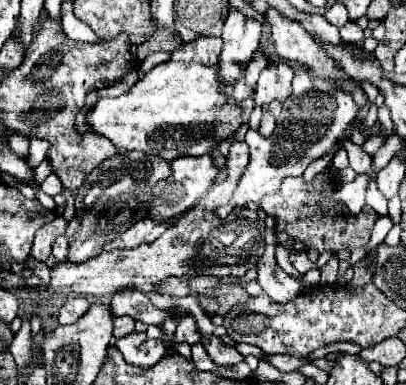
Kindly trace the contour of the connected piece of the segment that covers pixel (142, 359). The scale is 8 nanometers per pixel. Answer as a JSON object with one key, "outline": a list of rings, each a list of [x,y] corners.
{"outline":[[[137,331],[119,339],[115,347],[123,353],[129,365],[135,365],[141,369],[151,369],[153,365],[157,365],[167,355],[167,351],[179,353],[183,357],[191,357],[189,343],[175,343],[175,341],[167,343],[165,339],[151,339],[147,337],[147,333],[137,333]]]}

